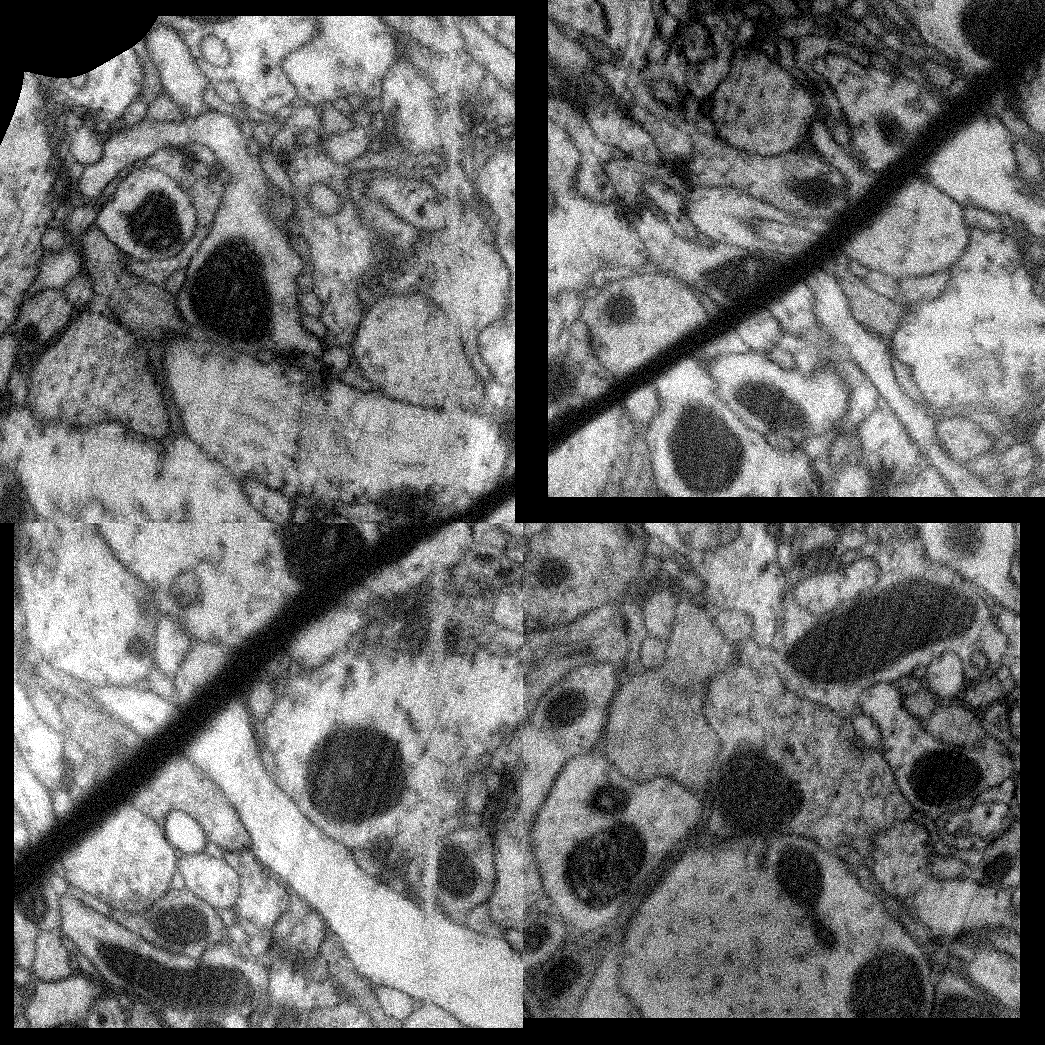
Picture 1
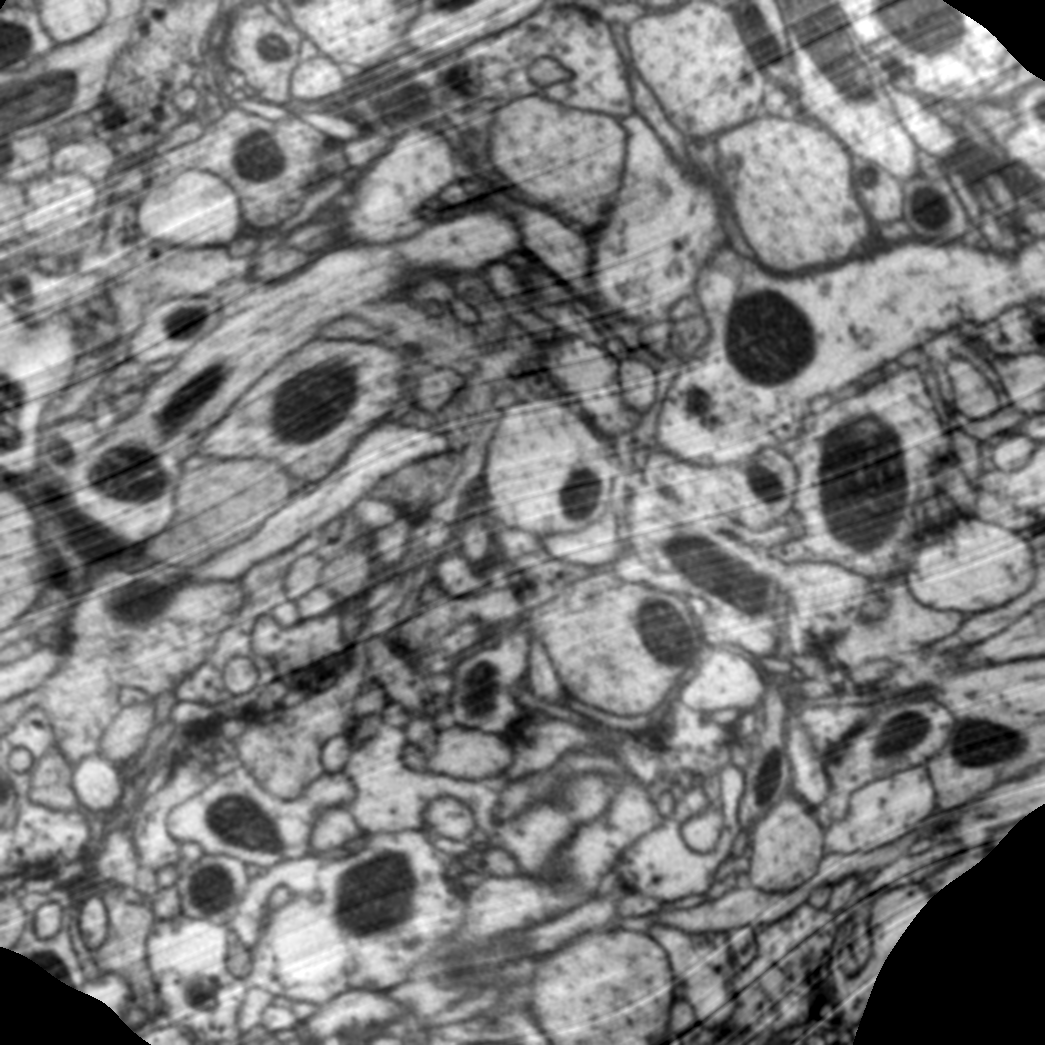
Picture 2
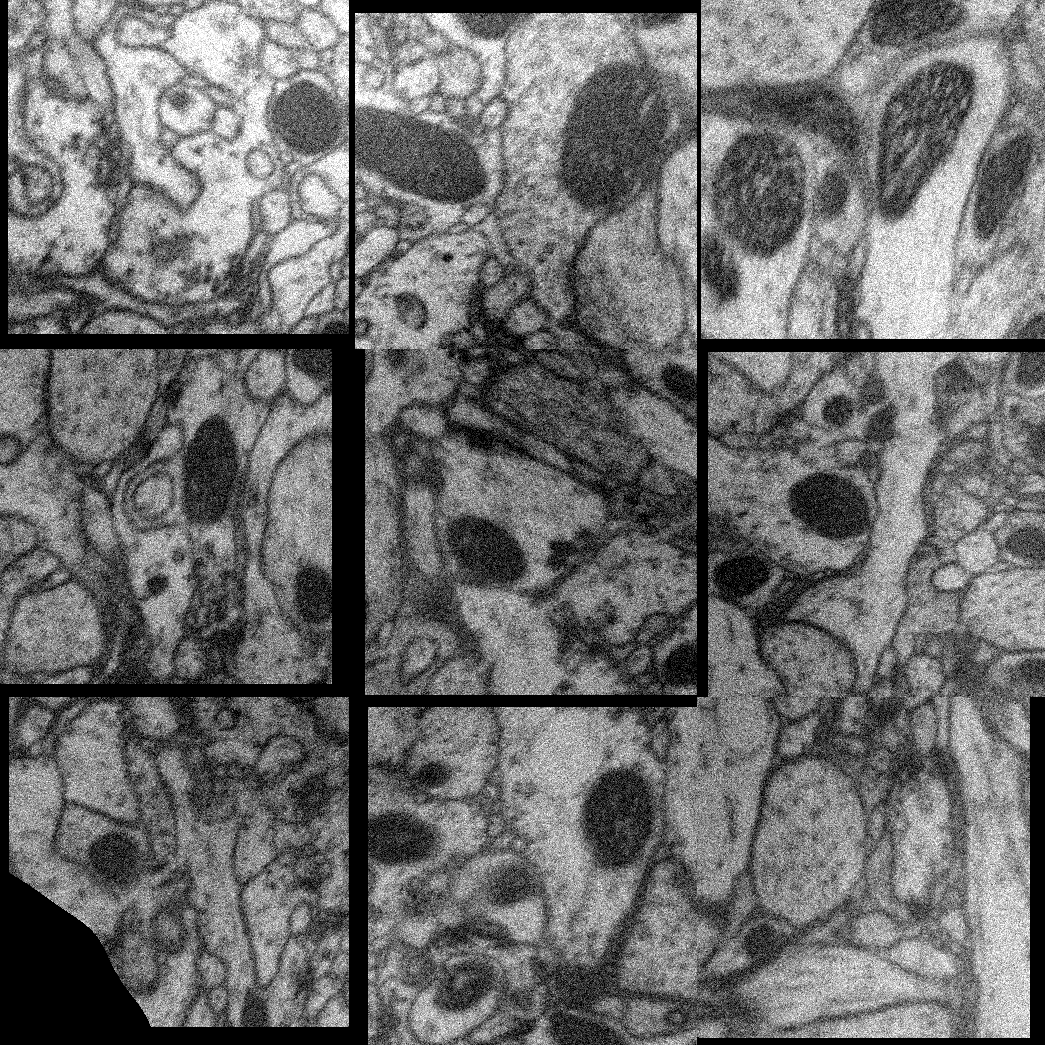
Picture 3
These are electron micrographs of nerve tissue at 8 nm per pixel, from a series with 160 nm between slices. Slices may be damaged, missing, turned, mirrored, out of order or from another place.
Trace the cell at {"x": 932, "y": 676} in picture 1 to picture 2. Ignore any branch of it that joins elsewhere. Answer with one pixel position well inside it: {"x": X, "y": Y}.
{"x": 96, "y": 786}

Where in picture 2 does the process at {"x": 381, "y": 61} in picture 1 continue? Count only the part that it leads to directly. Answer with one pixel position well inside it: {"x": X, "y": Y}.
{"x": 972, "y": 567}

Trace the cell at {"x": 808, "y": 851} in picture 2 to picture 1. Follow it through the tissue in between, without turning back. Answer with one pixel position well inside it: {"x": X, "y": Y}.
{"x": 761, "y": 115}

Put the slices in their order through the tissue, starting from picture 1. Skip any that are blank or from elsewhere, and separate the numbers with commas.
1, 3, 2

